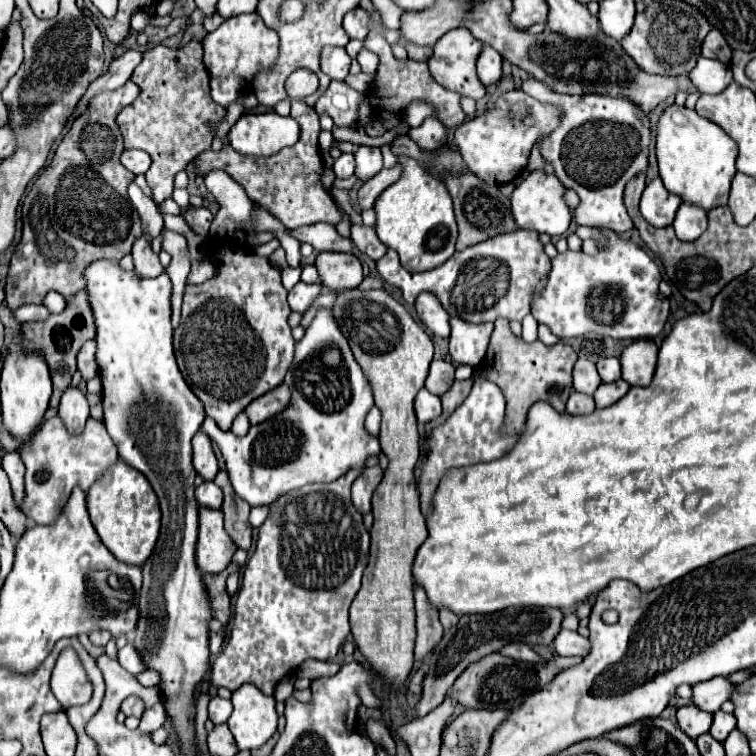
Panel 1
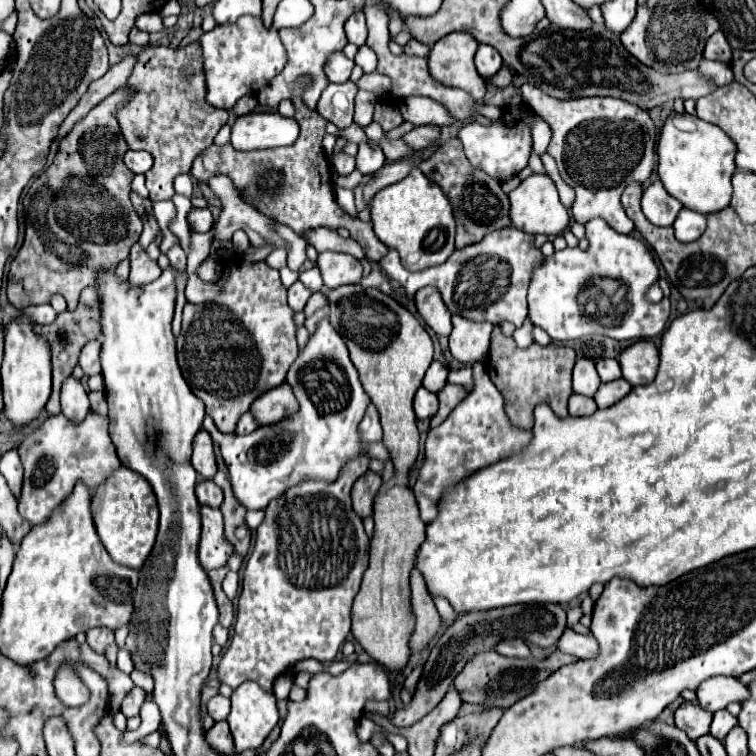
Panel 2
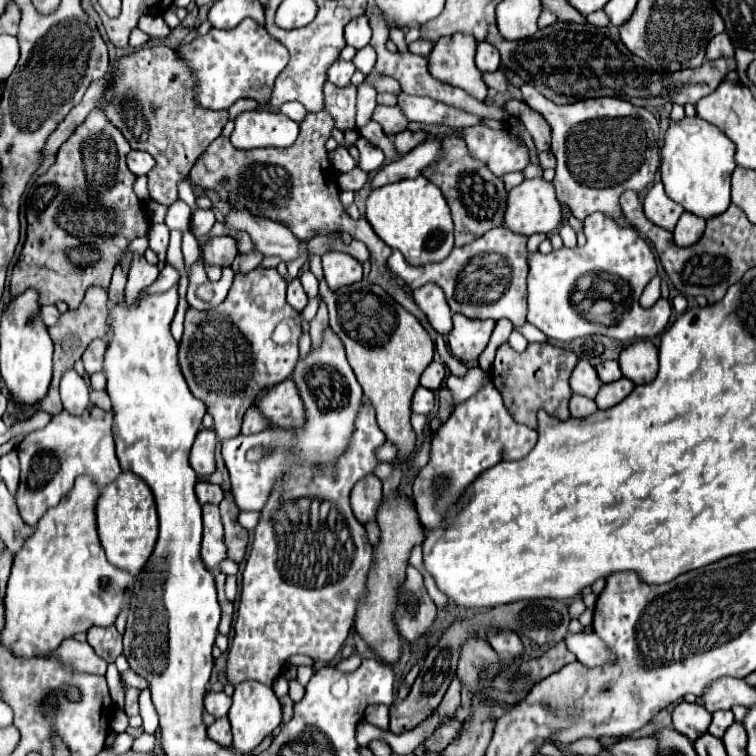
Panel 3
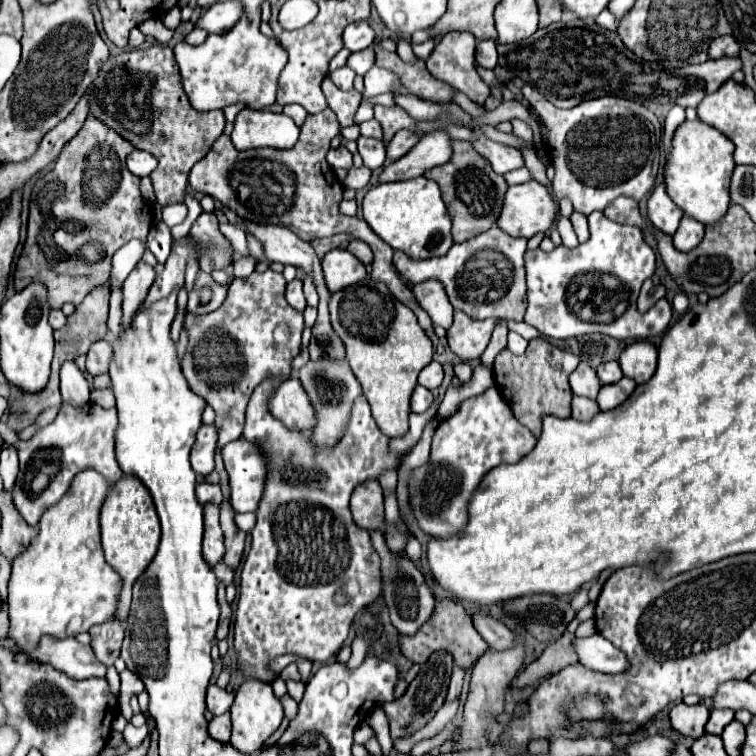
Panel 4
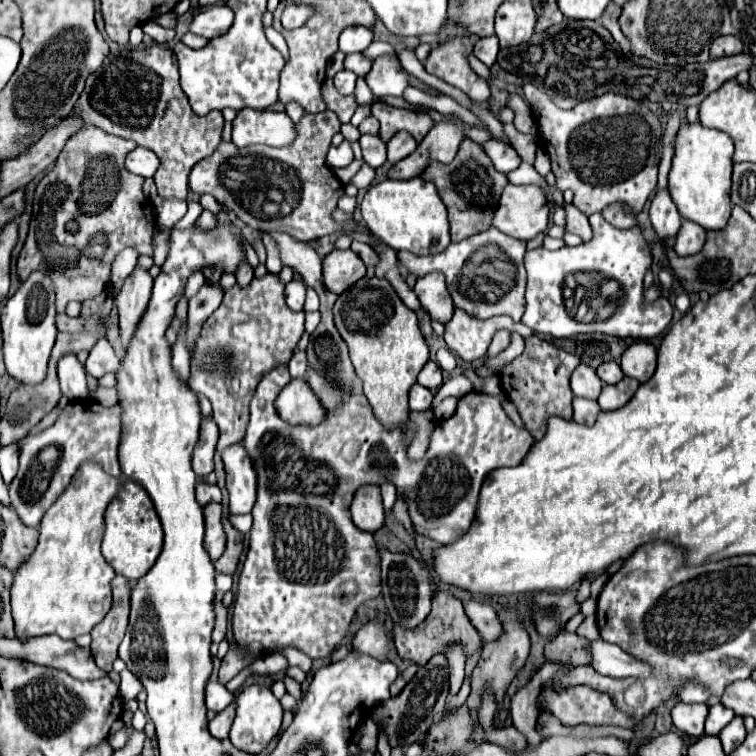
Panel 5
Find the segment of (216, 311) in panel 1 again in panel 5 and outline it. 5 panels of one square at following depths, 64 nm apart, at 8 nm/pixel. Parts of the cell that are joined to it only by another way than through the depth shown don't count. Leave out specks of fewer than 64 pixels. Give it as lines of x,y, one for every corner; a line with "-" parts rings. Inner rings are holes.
266,274
262,278
254,278
246,288
234,284
230,290
224,292
224,300
216,312
212,312
204,322
200,336
192,350
190,360
190,376
188,386
210,400
214,408
214,422
220,430
218,440
218,452
224,448
242,442
248,426
248,404
250,398
262,380
264,372
270,372
276,368
276,364
288,364
300,336
304,334
304,312
294,312
284,302
284,282
278,278
278,274

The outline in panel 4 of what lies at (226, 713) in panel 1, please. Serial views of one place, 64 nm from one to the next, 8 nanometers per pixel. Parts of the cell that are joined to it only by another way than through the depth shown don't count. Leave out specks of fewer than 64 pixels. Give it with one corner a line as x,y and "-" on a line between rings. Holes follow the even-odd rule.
210,684
208,686
208,694
206,694
206,706
208,710
214,714
214,716
220,716
224,712
230,710
234,702
234,694
226,692
224,688
218,688
216,684

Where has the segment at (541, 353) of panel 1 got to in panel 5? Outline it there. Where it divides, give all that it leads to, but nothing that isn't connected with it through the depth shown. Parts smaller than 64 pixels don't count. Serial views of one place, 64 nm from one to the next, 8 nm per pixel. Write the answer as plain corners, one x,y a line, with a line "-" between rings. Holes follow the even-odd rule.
538,336
526,338
526,350
508,362
500,370
500,386
506,398
516,406
526,430
540,440
546,432
546,420
550,416
560,416
572,420
572,390
570,390
570,374
580,364
580,358
568,354
562,348
552,346

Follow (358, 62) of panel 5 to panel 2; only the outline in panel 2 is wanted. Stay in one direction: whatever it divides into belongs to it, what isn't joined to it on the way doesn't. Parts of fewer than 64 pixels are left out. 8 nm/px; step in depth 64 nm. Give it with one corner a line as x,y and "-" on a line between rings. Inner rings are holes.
360,46
354,62
358,66
362,66
362,70
368,74
368,72
374,72
376,70
376,54
372,50
368,50
366,46

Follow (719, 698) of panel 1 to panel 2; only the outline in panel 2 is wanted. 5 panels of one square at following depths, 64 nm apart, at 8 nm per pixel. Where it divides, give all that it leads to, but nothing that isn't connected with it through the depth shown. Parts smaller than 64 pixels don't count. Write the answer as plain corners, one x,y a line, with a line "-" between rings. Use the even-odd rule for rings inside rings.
714,676
712,680
700,684
696,696
698,696
698,704
704,710
716,712
726,708
730,702
744,702
748,698
748,688
736,678

